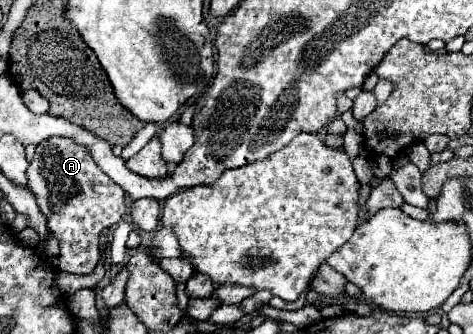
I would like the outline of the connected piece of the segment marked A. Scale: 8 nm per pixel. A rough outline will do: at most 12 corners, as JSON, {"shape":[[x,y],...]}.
{"shape":[[52,136],[26,170],[58,266],[92,274],[126,194]]}

